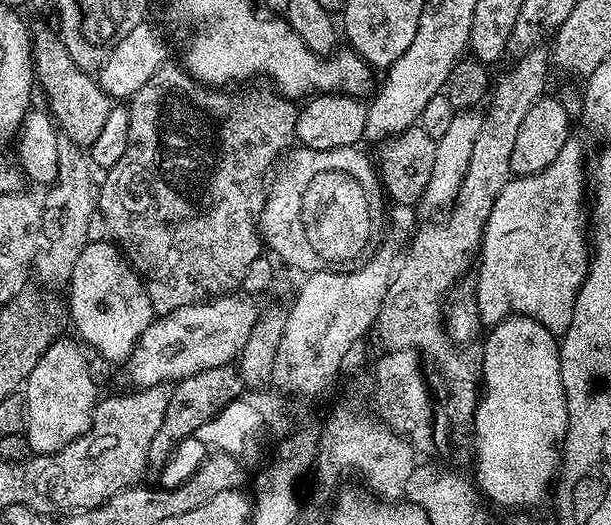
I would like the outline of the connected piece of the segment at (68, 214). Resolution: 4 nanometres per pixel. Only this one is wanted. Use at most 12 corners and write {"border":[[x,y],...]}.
{"border":[[66,136],[47,192],[61,208],[53,248],[36,257],[36,279],[70,281],[98,209],[93,163]]}

